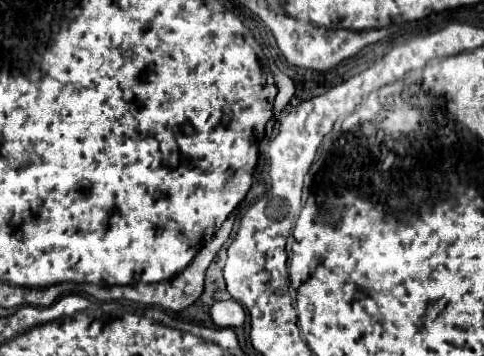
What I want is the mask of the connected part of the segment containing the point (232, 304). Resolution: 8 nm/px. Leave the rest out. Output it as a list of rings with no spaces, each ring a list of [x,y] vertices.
[[[217,301],[211,307],[211,321],[217,327],[243,327],[245,311],[237,301]]]

